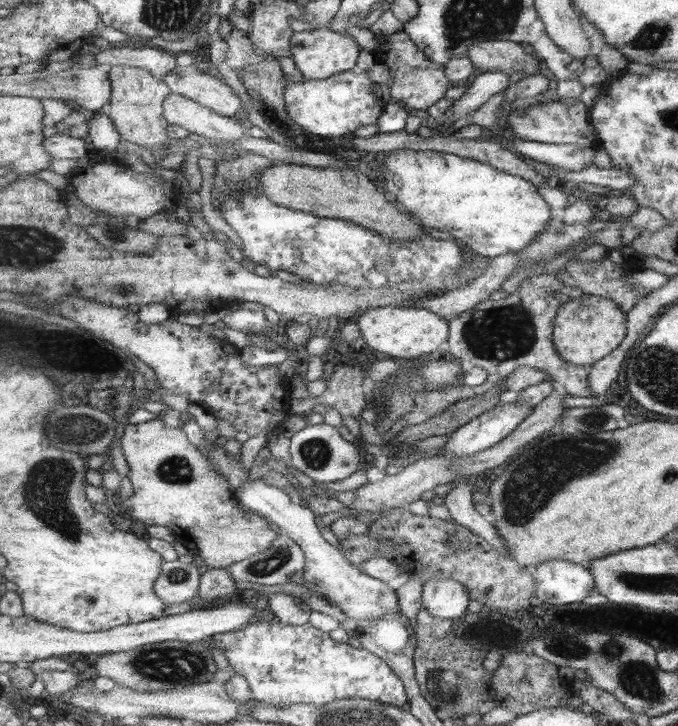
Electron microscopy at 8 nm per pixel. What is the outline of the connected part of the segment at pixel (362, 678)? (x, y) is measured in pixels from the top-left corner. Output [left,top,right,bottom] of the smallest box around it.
[213,620,407,707]

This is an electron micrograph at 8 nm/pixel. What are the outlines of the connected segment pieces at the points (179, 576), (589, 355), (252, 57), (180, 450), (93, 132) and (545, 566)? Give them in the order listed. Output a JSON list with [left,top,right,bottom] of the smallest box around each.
[[155,559,201,605],[554,294,628,365],[226,29,267,72],[118,419,281,568],[89,111,122,152],[530,560,596,605]]

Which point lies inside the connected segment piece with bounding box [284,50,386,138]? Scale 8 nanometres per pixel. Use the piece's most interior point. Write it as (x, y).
(335, 106)

